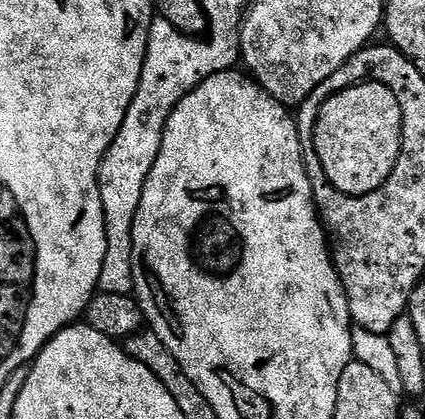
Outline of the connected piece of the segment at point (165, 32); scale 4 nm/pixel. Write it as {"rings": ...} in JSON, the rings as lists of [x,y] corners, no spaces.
{"rings":[[[152,19],[137,94],[132,98],[129,110],[125,114],[125,122],[121,122],[121,130],[117,130],[99,167],[99,193],[107,235],[105,262],[101,266],[98,286],[100,293],[125,296],[132,291],[133,222],[141,206],[143,187],[149,178],[149,170],[153,170],[153,162],[157,162],[167,119],[170,118],[172,110],[179,105],[179,101],[202,81],[199,72],[201,50],[197,46],[197,38],[179,32],[168,20]]]}

